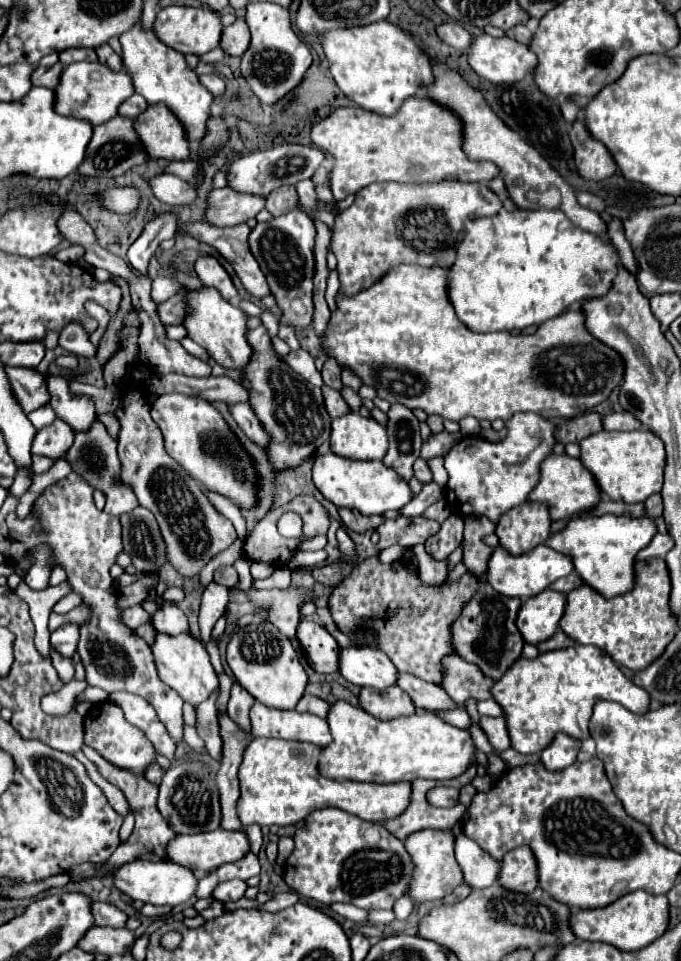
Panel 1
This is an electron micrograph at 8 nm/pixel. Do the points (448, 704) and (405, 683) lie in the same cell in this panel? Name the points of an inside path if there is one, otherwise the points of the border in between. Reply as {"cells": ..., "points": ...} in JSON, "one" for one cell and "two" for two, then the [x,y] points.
{"cells":"one","points":[[411,691]]}

